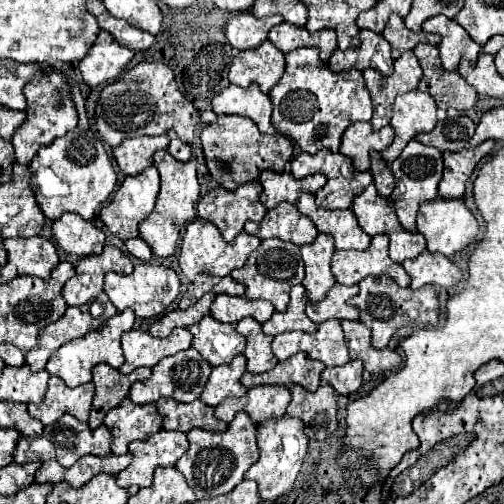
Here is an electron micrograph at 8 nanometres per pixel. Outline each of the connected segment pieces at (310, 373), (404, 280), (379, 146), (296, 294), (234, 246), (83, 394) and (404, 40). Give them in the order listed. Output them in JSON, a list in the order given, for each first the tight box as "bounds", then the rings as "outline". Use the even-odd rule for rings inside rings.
[{"bounds":[241,353,325,391],"outline":[[[297,353],[297,355],[289,357],[287,361],[277,363],[271,371],[265,371],[259,375],[245,371],[241,377],[241,383],[247,389],[257,387],[257,385],[265,385],[265,383],[277,383],[277,385],[287,385],[287,387],[297,383],[309,391],[317,391],[319,381],[321,381],[319,375],[323,369],[325,369],[325,363],[315,361],[305,353]]]},{"bounds":[331,235,411,287],"outline":[[[377,235],[367,251],[335,251],[331,259],[333,275],[341,285],[357,285],[367,275],[389,275],[399,287],[409,287],[411,279],[403,265],[389,259],[389,237]]]},{"bounds":[339,123,395,171],"outline":[[[353,123],[347,127],[341,139],[339,151],[353,159],[353,165],[357,171],[367,171],[371,165],[369,151],[383,151],[391,145],[395,137],[395,129],[391,125],[375,131],[371,123]]]},{"bounds":[263,285,317,337],"outline":[[[295,285],[291,289],[291,301],[287,305],[287,311],[273,313],[273,317],[263,325],[263,333],[277,337],[285,331],[303,331],[303,333],[315,333],[317,325],[305,315],[305,289],[303,285]]]},{"bounds":[179,219,261,281],"outline":[[[193,219],[187,229],[185,229],[185,237],[183,237],[183,243],[181,243],[181,251],[179,251],[179,267],[183,271],[183,275],[193,281],[197,273],[211,273],[211,275],[219,275],[219,277],[225,277],[229,275],[233,269],[239,269],[245,265],[247,257],[259,247],[261,239],[241,231],[233,243],[225,243],[221,239],[221,233],[219,229],[205,221],[205,219]]]},{"bounds":[27,377,93,425],"outline":[[[51,377],[45,399],[41,403],[29,403],[27,407],[29,415],[39,419],[43,425],[51,425],[65,413],[77,417],[81,423],[87,423],[91,401],[93,401],[93,383],[85,383],[71,389],[63,383],[63,379]]]},{"bounds":[383,13,439,59],"outline":[[[391,13],[387,27],[383,31],[383,37],[391,43],[391,51],[393,51],[393,59],[397,59],[401,53],[413,49],[419,43],[429,43],[429,45],[439,45],[439,35],[435,33],[413,33],[405,27],[403,19],[397,13]]]}]

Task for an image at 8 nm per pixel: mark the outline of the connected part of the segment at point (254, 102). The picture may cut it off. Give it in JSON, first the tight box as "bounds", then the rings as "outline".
{"bounds":[213,83,271,133],"outline":[[[257,83],[247,89],[229,85],[213,97],[213,111],[217,115],[243,115],[255,121],[261,133],[271,131],[271,99],[261,93]]]}

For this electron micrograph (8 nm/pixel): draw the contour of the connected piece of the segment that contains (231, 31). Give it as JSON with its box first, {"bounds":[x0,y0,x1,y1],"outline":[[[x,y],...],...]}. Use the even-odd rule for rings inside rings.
{"bounds":[227,11,283,49],"outline":[[[249,11],[237,13],[227,25],[227,39],[237,49],[255,49],[267,39],[269,29],[279,25],[281,21],[283,21],[281,15],[271,15],[271,17],[259,19],[255,15],[251,15]]]}

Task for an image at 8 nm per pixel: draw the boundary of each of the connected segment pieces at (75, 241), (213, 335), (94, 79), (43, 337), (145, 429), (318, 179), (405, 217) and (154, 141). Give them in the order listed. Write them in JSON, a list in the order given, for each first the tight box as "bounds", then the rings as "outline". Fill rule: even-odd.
[{"bounds":[53,213,105,257],"outline":[[[65,213],[53,223],[53,239],[65,253],[77,257],[97,255],[105,245],[103,231],[75,213]]]},{"bounds":[189,315,245,367],"outline":[[[211,315],[191,325],[189,331],[193,333],[193,347],[211,367],[231,363],[233,357],[245,349],[245,339],[235,331],[235,327],[221,323]]]},{"bounds":[79,31,135,87],"outline":[[[99,31],[95,43],[79,63],[83,81],[91,87],[115,81],[133,59],[133,55],[135,51],[119,45],[113,35],[109,35],[107,31]]]},{"bounds":[25,293,117,371],"outline":[[[101,293],[101,301],[105,305],[105,313],[99,319],[91,319],[89,305],[79,305],[79,307],[67,307],[65,315],[59,321],[45,327],[39,335],[37,347],[33,347],[25,353],[25,363],[29,365],[29,369],[31,371],[45,369],[45,363],[49,361],[51,353],[55,353],[63,343],[99,329],[109,317],[113,317],[117,313],[105,293]]]},{"bounds":[105,399,161,455],"outline":[[[123,399],[119,407],[107,413],[105,425],[113,435],[111,451],[115,455],[123,455],[131,441],[161,431],[161,415],[153,403],[135,405],[131,399]]]},{"bounds":[259,171,327,209],"outline":[[[263,171],[259,175],[259,183],[263,185],[263,193],[261,193],[261,201],[267,209],[277,207],[283,201],[289,203],[297,203],[299,195],[309,191],[315,193],[319,187],[323,187],[327,183],[325,175],[309,175],[305,179],[295,179],[291,173],[287,171]]]},{"bounds":[389,139,443,233],"outline":[[[413,139],[413,141],[407,143],[407,147],[401,151],[401,155],[391,163],[391,171],[395,175],[395,189],[389,197],[389,203],[397,211],[397,217],[399,217],[401,225],[409,233],[417,233],[415,217],[417,217],[417,211],[419,211],[421,203],[435,201],[439,197],[437,187],[439,187],[439,181],[443,177],[443,153],[435,147],[427,147],[427,145]]]},{"bounds":[113,135,167,175],"outline":[[[167,135],[125,139],[119,147],[113,149],[113,157],[125,175],[141,175],[147,167],[151,167],[153,153],[159,149],[167,149],[167,145]]]}]

